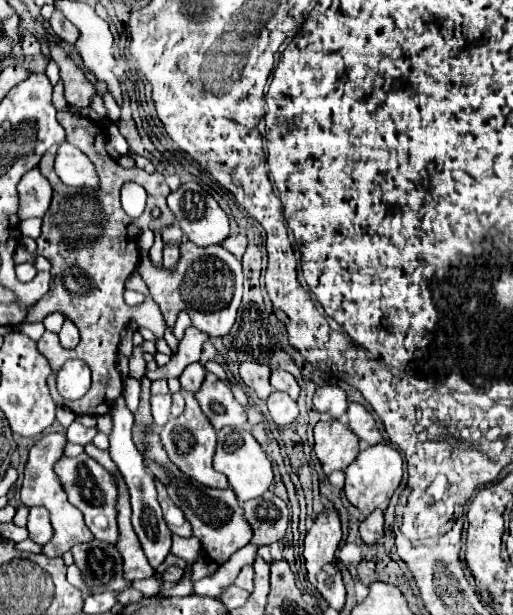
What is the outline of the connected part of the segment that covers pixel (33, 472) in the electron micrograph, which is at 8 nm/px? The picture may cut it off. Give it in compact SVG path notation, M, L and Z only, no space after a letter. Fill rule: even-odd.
M62 432L58 434L46 434L42 436L32 448L30 448L30 456L28 456L28 464L24 468L24 484L22 484L22 502L26 506L44 506L50 512L50 522L54 528L54 536L48 544L42 546L42 552L48 558L56 558L62 556L64 552L68 552L74 544L82 544L82 542L90 542L94 536L92 532L88 532L88 526L84 524L84 516L82 512L72 506L66 498L66 492L58 480L58 476L54 474L54 462L64 454L64 444L66 444L66 436Z

